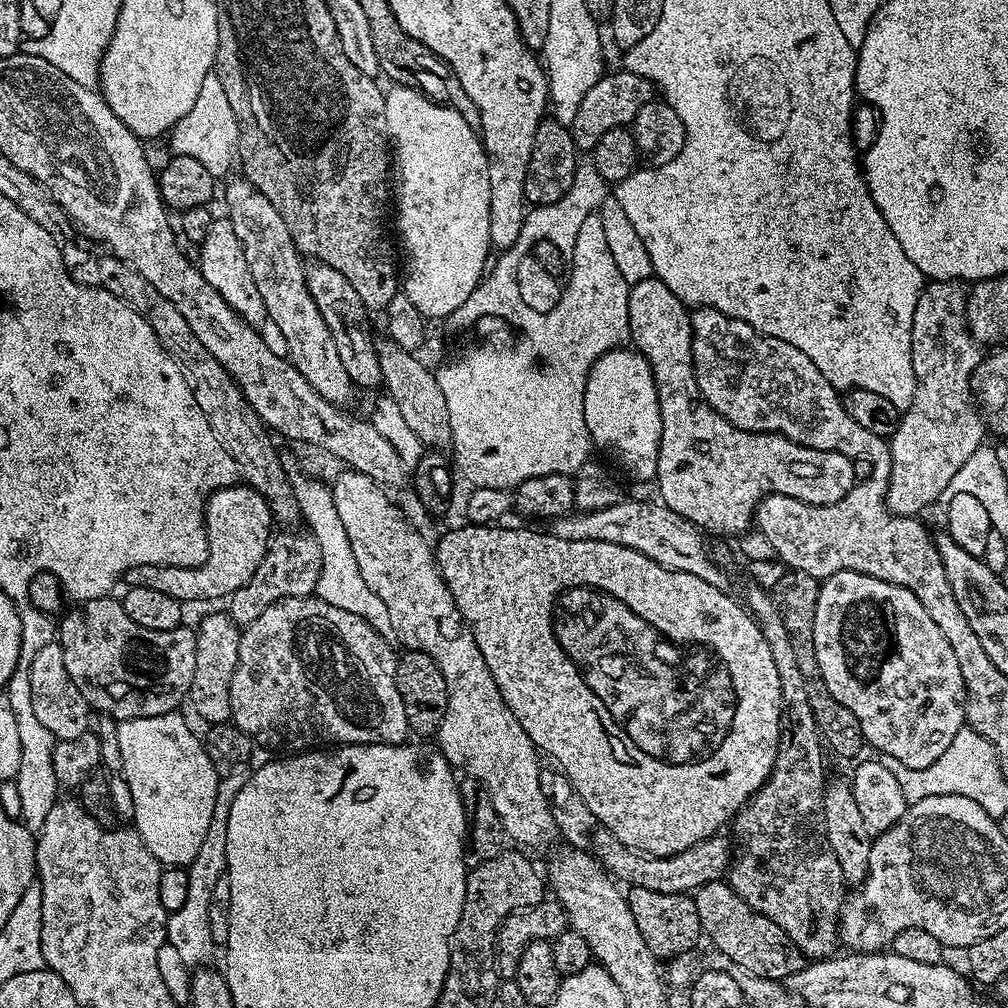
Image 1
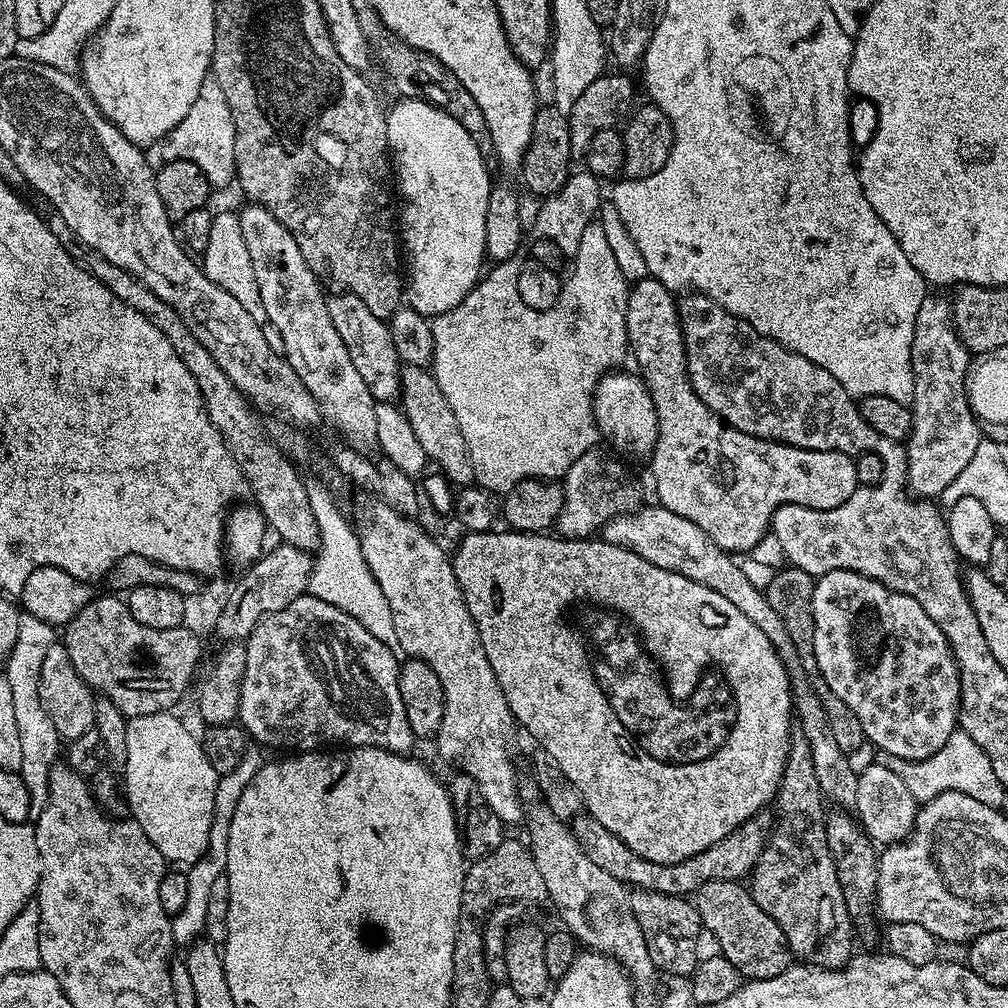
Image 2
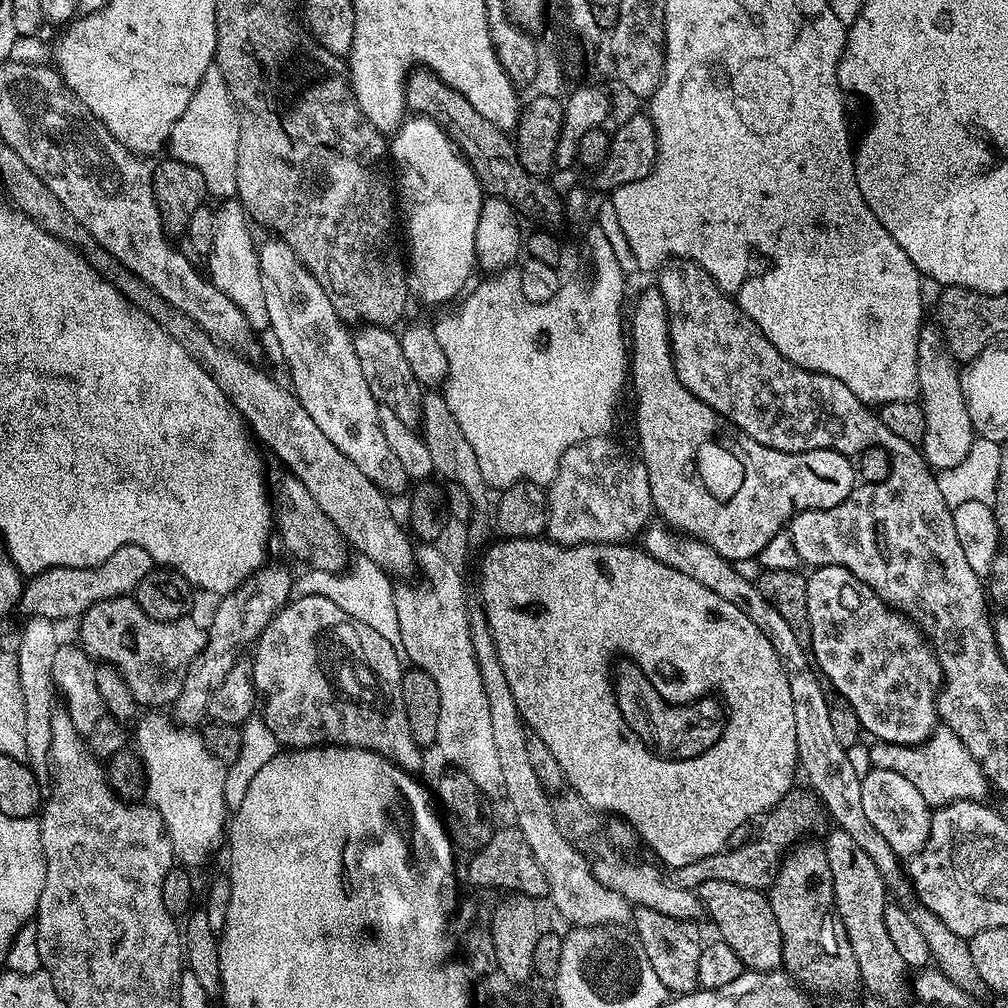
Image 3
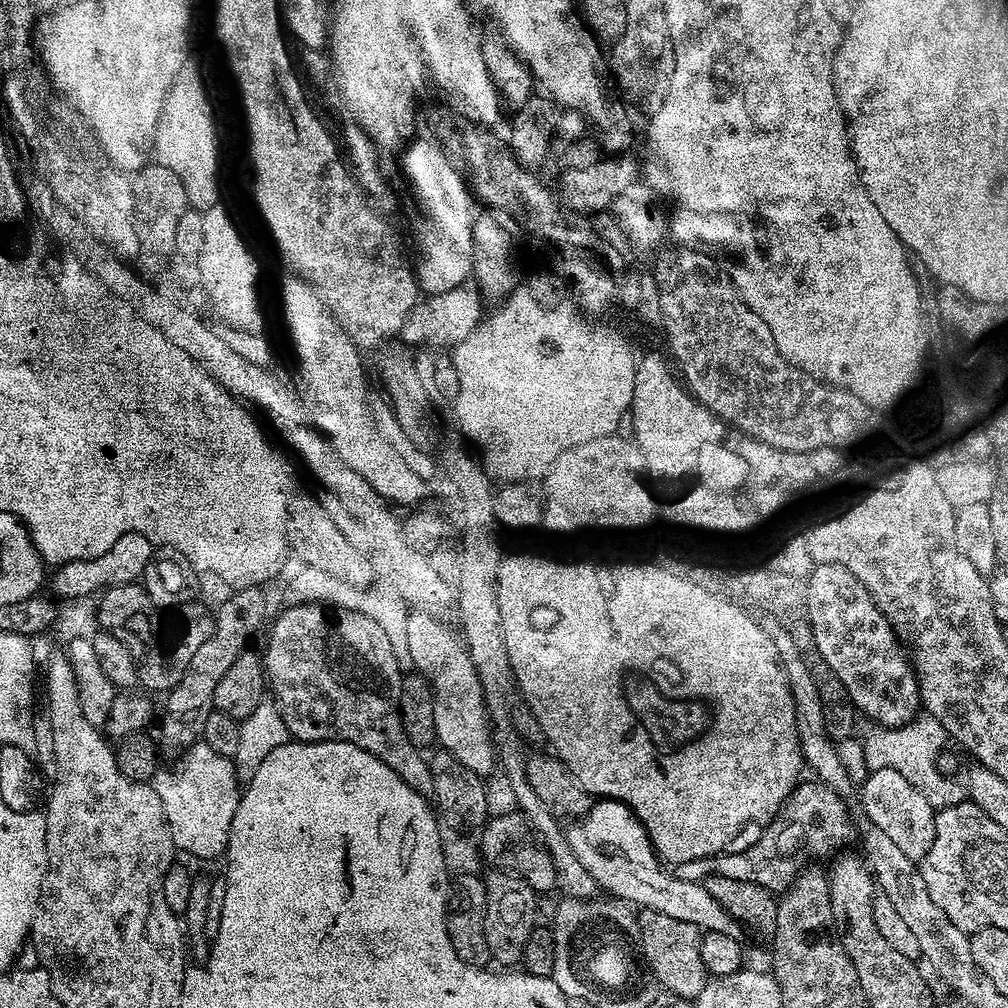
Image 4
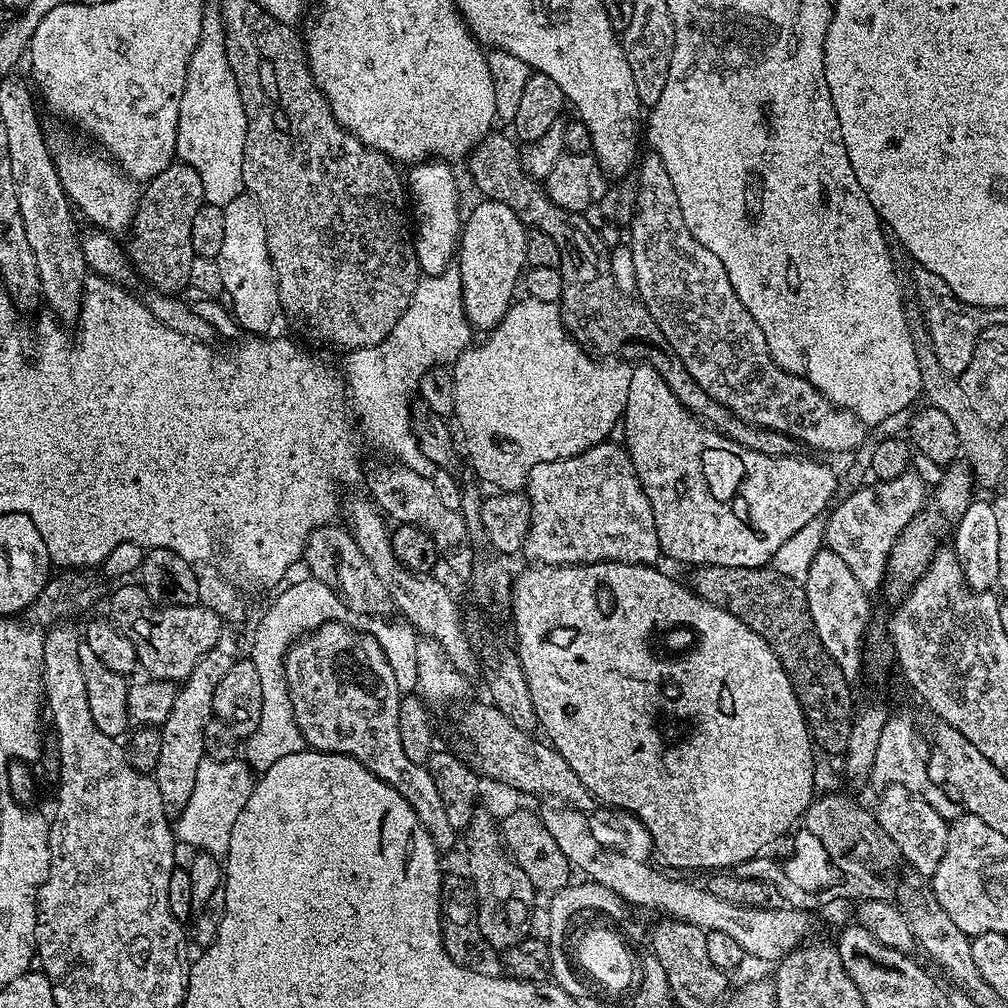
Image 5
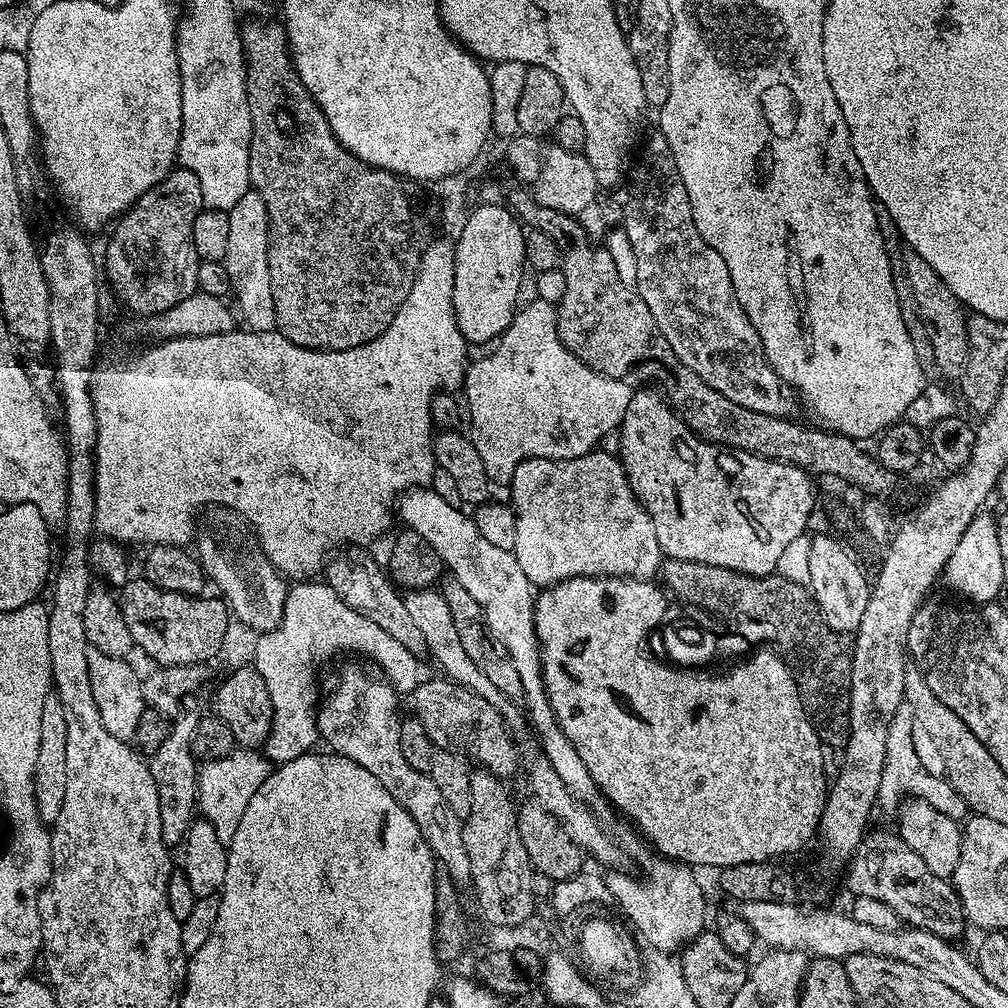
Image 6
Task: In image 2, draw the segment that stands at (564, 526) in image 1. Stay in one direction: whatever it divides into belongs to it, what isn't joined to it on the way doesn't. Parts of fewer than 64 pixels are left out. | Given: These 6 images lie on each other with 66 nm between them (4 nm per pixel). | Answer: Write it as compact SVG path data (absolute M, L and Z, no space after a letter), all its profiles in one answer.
M659 503L641 506L634 512L621 512L612 516L600 527L599 539L610 542L614 546L622 546L642 558L646 562L654 562L654 566L662 566L662 570L670 570L674 574L682 574L682 578L690 578L702 586L710 586L714 594L722 594L726 602L734 602L766 638L776 647L778 658L784 664L792 681L792 706L795 719L798 721L798 732L806 738L810 746L810 758L814 758L814 774L818 774L818 784L825 797L836 806L855 805L858 798L858 772L850 761L849 753L834 742L834 733L830 731L830 722L826 718L826 710L822 706L822 698L814 690L811 679L804 671L804 663L800 661L794 642L790 642L788 628L778 618L774 606L770 606L767 595L744 573L740 564L735 564L733 557L706 534L690 518L682 518L682 514L674 514L674 510L666 510Z

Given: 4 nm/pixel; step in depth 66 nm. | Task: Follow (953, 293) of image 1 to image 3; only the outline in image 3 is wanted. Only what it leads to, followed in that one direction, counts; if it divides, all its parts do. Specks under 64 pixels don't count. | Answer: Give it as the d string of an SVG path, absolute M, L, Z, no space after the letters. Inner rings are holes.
M925 323L918 338L918 403L926 414L926 434L922 445L923 456L933 470L953 468L970 454L974 439L972 419L968 413L966 388L962 383L962 368L948 348L948 341L939 327ZM960 380L961 384L960 385ZM964 387L964 388L963 388Z

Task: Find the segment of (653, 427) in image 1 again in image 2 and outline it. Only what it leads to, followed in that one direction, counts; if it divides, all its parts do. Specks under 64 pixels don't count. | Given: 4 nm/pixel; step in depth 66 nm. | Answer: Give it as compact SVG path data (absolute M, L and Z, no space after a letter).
M613 370L604 375L598 382L596 393L592 395L596 428L605 441L608 439L617 448L617 453L629 452L632 456L651 457L658 438L658 418L650 390L635 371L620 371Z

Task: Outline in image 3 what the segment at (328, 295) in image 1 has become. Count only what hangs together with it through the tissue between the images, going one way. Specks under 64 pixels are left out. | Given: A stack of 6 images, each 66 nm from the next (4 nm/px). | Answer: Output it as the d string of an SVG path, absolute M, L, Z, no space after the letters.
M364 326L353 335L354 350L358 354L358 363L362 366L362 374L366 377L366 386L370 386L370 394L374 394L381 409L388 408L393 417L399 419L408 428L415 429L420 423L420 401L422 386L418 378L414 378L414 370L410 370L410 362L402 354L399 335L384 326Z

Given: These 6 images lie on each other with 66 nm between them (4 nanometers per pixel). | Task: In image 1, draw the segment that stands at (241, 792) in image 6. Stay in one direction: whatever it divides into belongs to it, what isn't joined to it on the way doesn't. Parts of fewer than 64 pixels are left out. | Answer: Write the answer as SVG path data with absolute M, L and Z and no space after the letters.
M179 711L121 720L117 726L119 749L122 752L122 770L130 784L134 798L134 830L146 842L146 850L154 854L161 866L187 866L206 839L210 818L214 818L214 798L218 794L221 773L206 754L201 737L188 729Z

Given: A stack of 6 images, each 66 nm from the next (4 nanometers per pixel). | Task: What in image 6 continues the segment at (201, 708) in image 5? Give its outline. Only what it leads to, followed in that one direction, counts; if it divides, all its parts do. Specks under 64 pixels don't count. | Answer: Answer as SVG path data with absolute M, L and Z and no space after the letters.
M189 706L185 707L171 721L165 742L156 752L151 753L148 760L150 774L154 774L154 786L158 786L158 814L162 814L162 838L169 846L185 843L185 836L198 808L198 761L192 752L192 743L200 719L201 713L196 713Z

